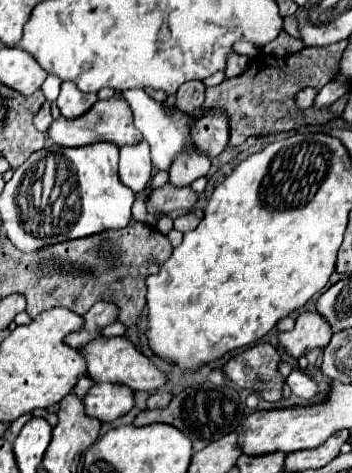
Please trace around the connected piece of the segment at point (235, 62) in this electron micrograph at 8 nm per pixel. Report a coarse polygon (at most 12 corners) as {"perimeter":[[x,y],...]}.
{"perimeter":[[230,52],[226,78],[240,76],[248,68],[248,56]]}

